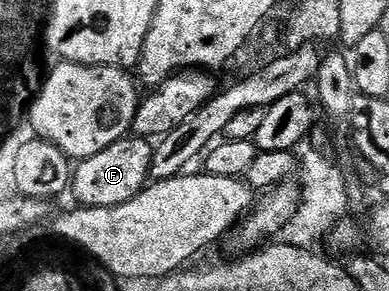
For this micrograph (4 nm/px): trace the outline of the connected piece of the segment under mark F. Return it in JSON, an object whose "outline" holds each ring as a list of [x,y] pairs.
{"outline":[[[131,133],[122,139],[113,141],[113,145],[99,147],[93,157],[80,159],[71,172],[70,194],[75,194],[75,203],[80,207],[116,207],[125,205],[137,197],[148,186],[151,179],[151,166],[155,152],[152,140],[141,139]]]}

